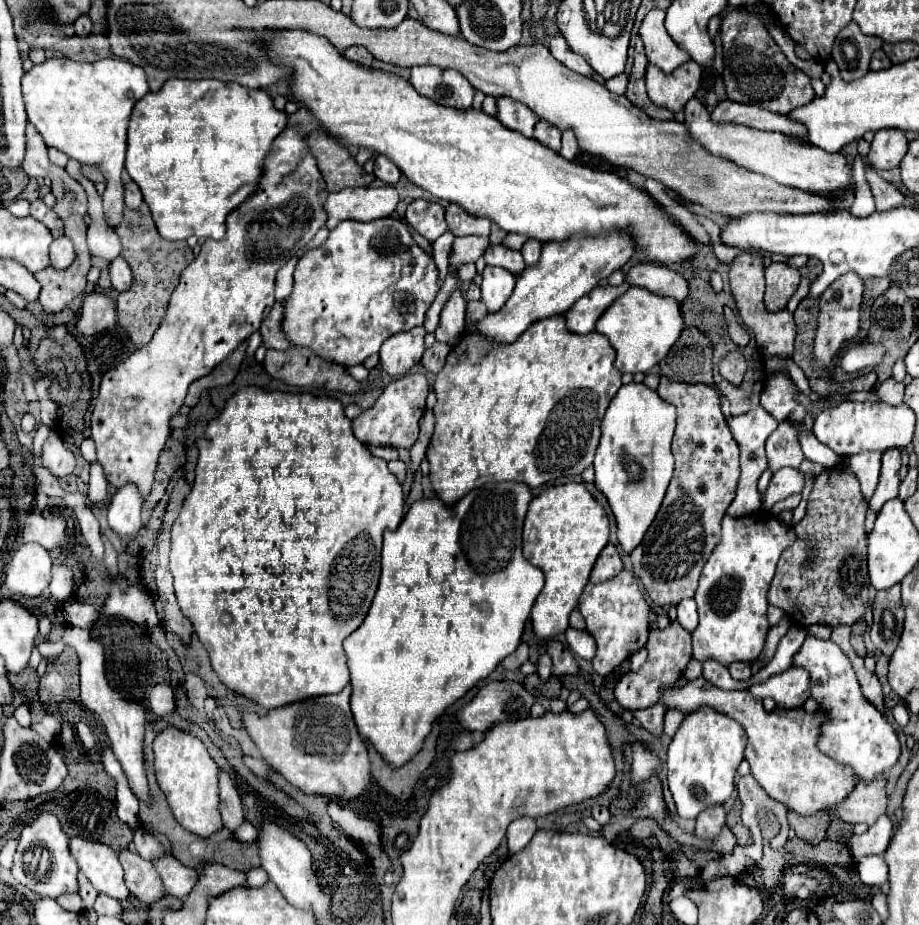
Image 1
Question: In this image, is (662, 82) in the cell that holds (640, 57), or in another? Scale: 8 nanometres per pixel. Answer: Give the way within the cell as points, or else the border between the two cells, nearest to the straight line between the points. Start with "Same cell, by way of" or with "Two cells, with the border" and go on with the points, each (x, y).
Two cells, with the border (649, 64), (644, 78), (649, 99), (652, 99), (655, 105), (670, 109), (676, 113)

